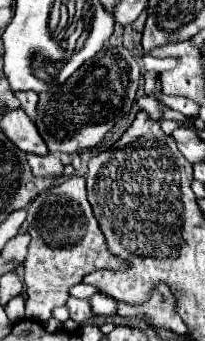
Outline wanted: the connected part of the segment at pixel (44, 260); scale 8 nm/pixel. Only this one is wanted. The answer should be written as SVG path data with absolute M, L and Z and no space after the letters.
M71 176L63 184L41 192L27 206L29 222L29 254L23 262L23 284L27 292L25 316L35 322L47 322L57 306L65 306L71 286L79 284L83 276L93 270L121 272L131 264L109 252L103 232L95 220L85 192L85 178Z

